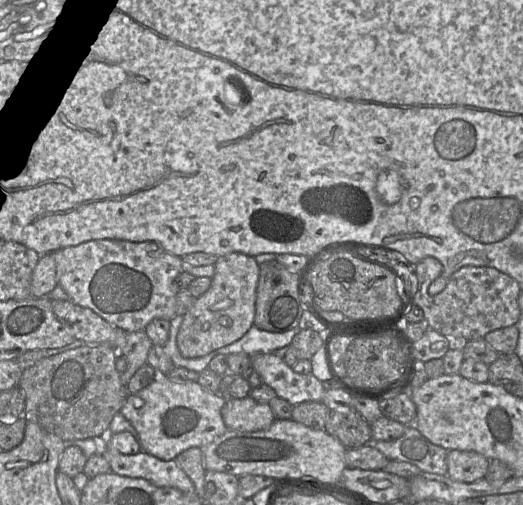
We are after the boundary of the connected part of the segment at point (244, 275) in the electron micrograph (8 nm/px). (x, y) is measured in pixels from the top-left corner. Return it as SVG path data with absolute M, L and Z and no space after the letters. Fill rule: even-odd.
M232 252L218 257L215 273L209 289L196 298L193 306L183 315L177 335L177 347L185 358L203 357L210 352L239 340L253 325L255 317L256 288L259 279L259 264L254 257Z

